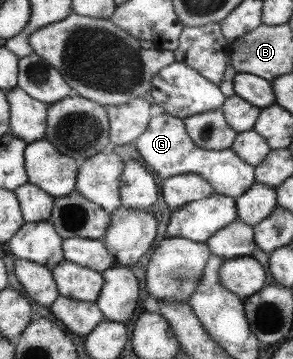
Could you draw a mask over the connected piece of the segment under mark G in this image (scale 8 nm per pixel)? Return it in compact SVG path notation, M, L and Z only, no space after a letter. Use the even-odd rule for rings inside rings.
M167 114L150 118L145 130L135 140L136 150L149 168L159 178L167 179L177 174L198 174L207 182L215 194L229 198L245 193L254 182L254 168L241 160L231 149L205 150L193 144L184 130L181 119Z

